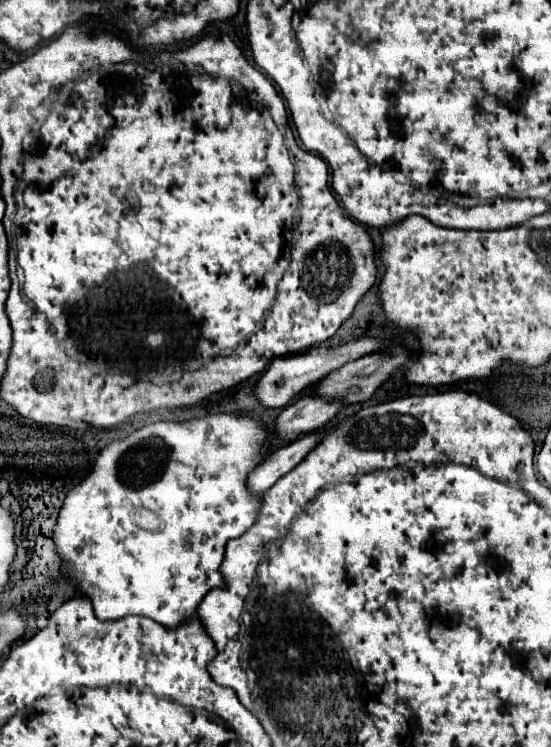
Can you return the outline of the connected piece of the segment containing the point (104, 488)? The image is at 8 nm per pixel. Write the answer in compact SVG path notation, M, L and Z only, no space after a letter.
M219 413L185 423L157 421L99 453L93 471L67 493L53 531L71 583L93 601L99 619L143 615L175 627L181 619L197 617L195 609L207 591L223 587L219 565L225 543L243 535L255 521L261 499L245 489L245 477L263 459L269 439L269 431L251 417Z

